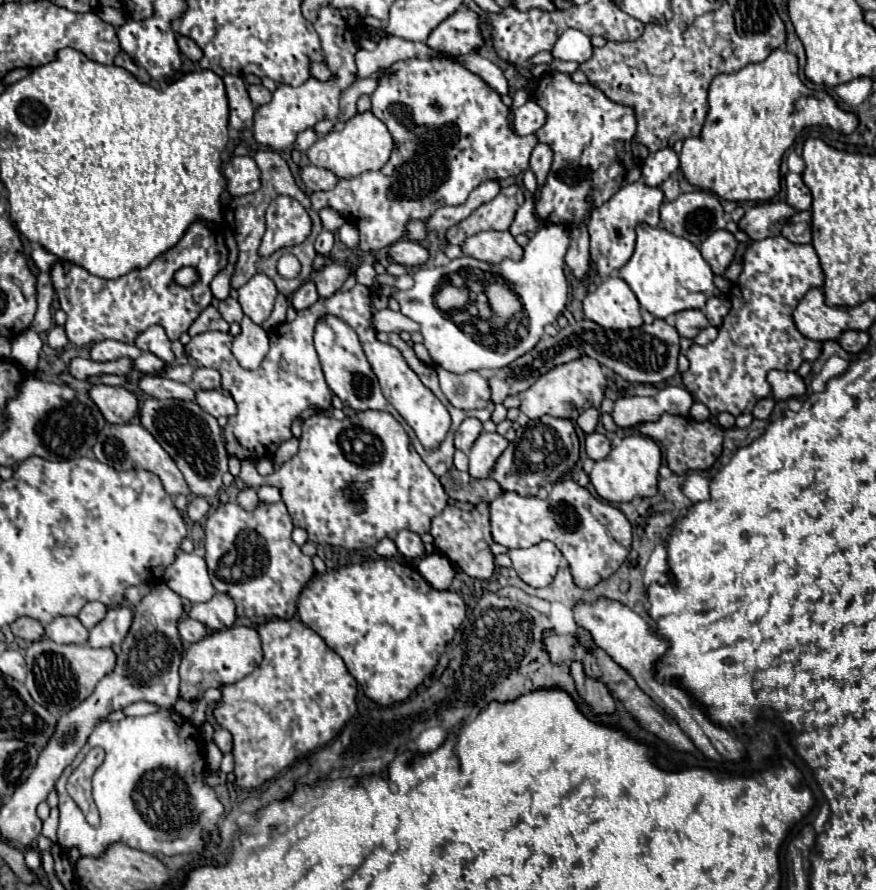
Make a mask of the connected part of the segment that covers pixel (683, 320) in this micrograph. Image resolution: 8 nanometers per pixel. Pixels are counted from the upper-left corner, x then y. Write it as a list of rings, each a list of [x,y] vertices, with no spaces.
[[[683,310],[675,314],[675,328],[679,336],[695,338],[699,330],[707,328],[707,318],[701,310]]]

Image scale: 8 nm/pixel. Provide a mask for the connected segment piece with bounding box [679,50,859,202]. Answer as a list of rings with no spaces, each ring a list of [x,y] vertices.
[[[773,50],[763,62],[747,64],[733,74],[719,74],[709,88],[709,114],[697,138],[685,138],[679,166],[685,180],[701,190],[709,190],[731,202],[767,202],[779,194],[779,164],[785,150],[805,126],[829,126],[841,134],[851,134],[859,120],[853,112],[845,112],[829,94],[815,94],[799,78],[797,56],[787,50]]]

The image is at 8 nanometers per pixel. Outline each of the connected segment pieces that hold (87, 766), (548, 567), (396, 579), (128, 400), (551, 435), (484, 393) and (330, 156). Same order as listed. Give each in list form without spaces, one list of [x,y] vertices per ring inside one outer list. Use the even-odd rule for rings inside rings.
[[[91,748],[83,762],[73,770],[73,774],[67,780],[67,792],[69,796],[77,802],[77,806],[83,810],[85,818],[89,824],[97,826],[99,824],[99,814],[91,796],[91,776],[103,762],[103,750],[101,748]]]
[[[541,540],[539,544],[533,544],[531,548],[509,550],[507,554],[513,562],[517,576],[535,588],[549,586],[561,562],[559,548],[547,540]]]
[[[381,558],[335,572],[317,572],[297,600],[297,616],[303,626],[319,634],[345,660],[367,698],[381,706],[391,706],[403,702],[433,672],[447,642],[453,640],[465,618],[465,602],[451,590],[435,590],[415,568],[405,566],[399,558]]]
[[[97,384],[89,390],[89,398],[109,424],[127,424],[137,412],[137,398],[123,386]]]
[[[541,416],[539,420],[531,420],[525,428],[519,430],[519,438],[515,438],[499,456],[491,476],[501,484],[503,490],[529,496],[537,494],[541,486],[547,486],[547,482],[557,482],[559,478],[563,478],[577,464],[577,460],[579,440],[571,420]]]
[[[437,366],[439,384],[445,394],[445,398],[461,410],[477,410],[485,408],[489,402],[489,384],[485,378],[481,378],[477,372],[465,372],[465,374],[453,374],[445,368]]]
[[[363,112],[347,120],[345,128],[341,132],[329,132],[327,136],[319,138],[309,150],[307,158],[313,166],[331,170],[337,178],[355,178],[369,170],[379,170],[389,160],[389,154],[393,150],[393,138],[387,130],[387,126],[375,118],[373,112]]]

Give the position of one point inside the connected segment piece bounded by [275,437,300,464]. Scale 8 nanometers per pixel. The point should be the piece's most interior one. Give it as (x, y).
(287, 449)

